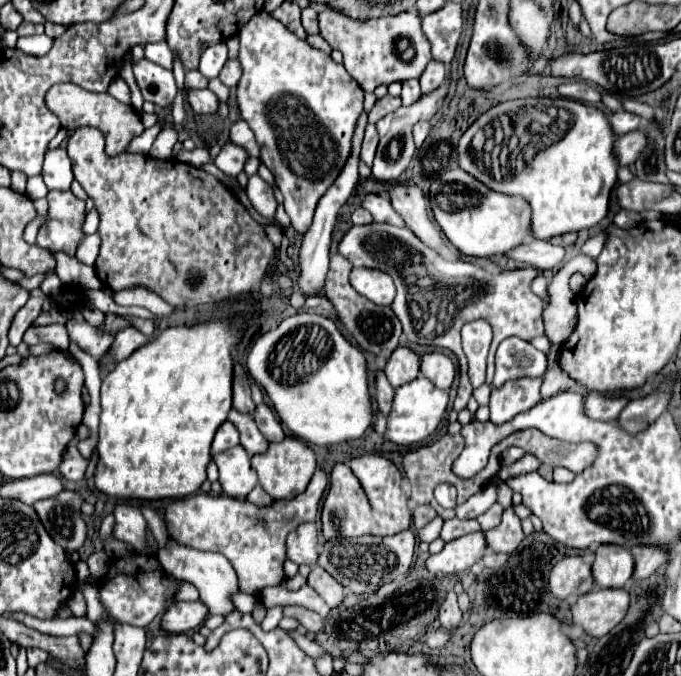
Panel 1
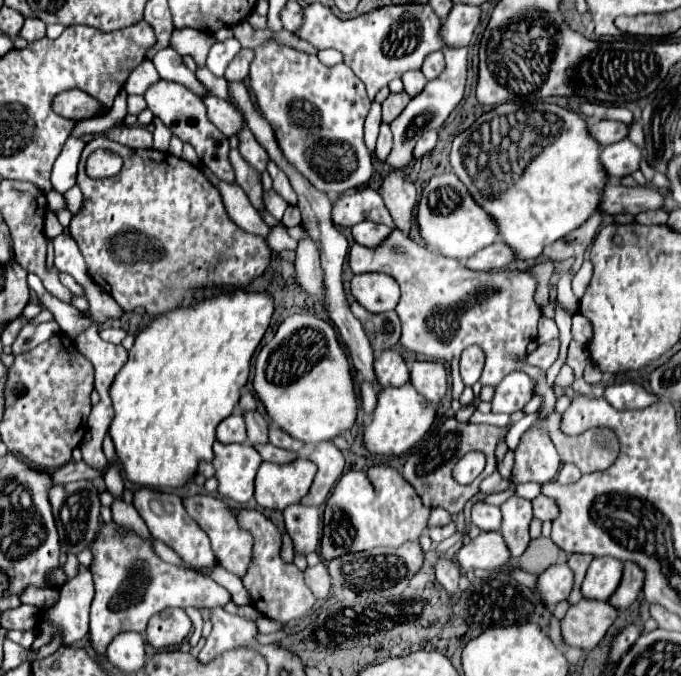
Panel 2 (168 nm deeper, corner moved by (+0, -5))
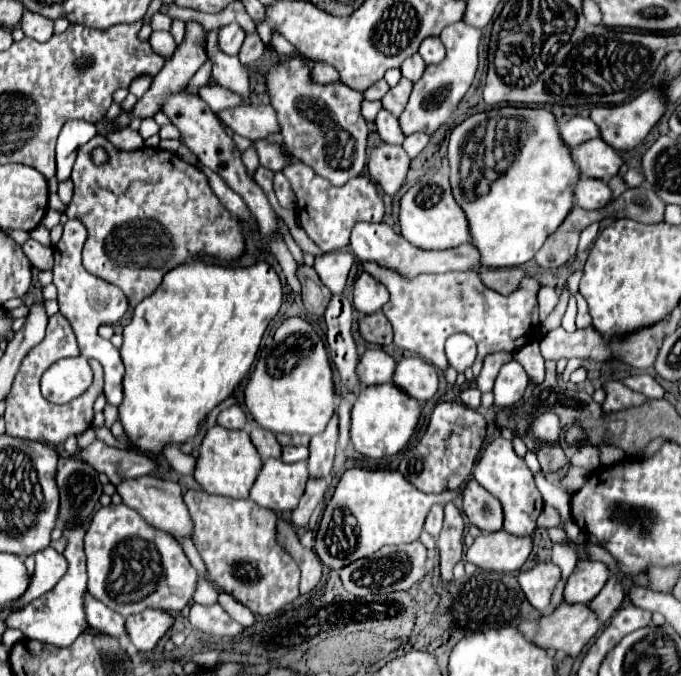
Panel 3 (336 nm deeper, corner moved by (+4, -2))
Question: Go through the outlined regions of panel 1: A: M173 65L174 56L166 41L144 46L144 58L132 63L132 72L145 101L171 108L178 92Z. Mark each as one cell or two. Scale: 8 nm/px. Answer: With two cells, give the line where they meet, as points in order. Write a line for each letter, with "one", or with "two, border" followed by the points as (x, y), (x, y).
A: two, border (144, 58), (158, 64), (171, 70)

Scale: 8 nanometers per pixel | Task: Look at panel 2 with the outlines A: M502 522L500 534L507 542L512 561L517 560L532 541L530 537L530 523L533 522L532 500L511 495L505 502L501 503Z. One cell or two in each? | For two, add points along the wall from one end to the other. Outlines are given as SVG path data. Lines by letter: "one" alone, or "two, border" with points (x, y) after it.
A: one

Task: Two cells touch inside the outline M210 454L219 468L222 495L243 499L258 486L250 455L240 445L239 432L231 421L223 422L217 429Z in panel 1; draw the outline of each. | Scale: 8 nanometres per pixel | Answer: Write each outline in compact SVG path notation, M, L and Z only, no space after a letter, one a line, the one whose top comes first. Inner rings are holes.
M231 421L223 422L213 437L210 454L215 456L215 454L220 454L221 451L231 449L235 445L240 445L237 427Z
M241 445L212 456L217 464L222 495L246 498L258 486L258 476L250 464L250 455Z

